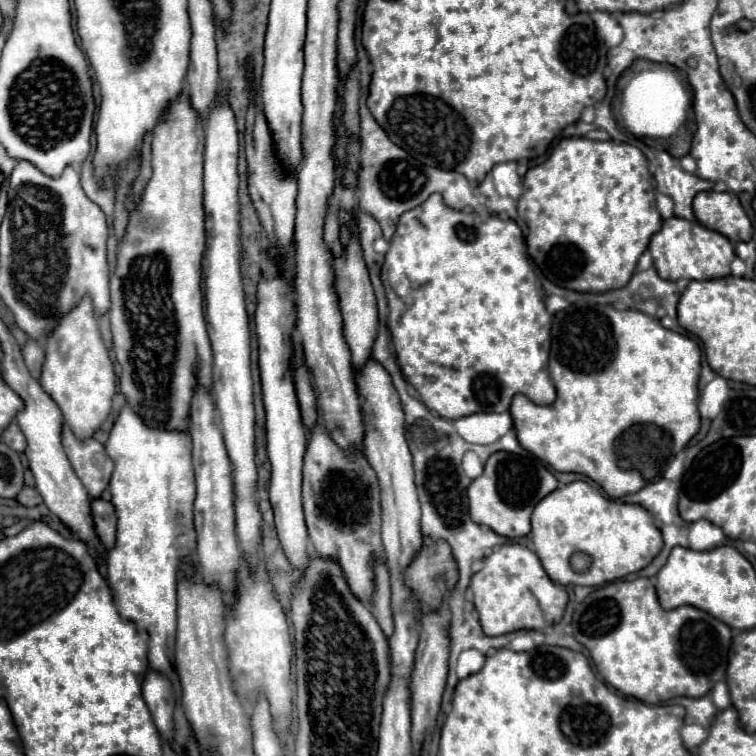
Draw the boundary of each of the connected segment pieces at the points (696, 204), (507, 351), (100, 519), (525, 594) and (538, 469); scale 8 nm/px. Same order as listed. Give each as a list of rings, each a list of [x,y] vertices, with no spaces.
[[[701,192],[693,200],[693,212],[705,228],[727,236],[733,244],[751,240],[751,220],[733,192]]]
[[[431,194],[421,206],[401,214],[397,230],[391,238],[389,252],[385,254],[385,264],[381,268],[381,280],[387,292],[389,315],[387,324],[397,364],[403,370],[407,382],[411,382],[419,394],[423,404],[429,410],[435,410],[439,416],[447,420],[457,420],[475,412],[507,412],[511,398],[515,394],[525,394],[535,404],[551,404],[555,400],[555,386],[547,372],[547,358],[549,358],[549,344],[551,344],[551,314],[545,308],[545,292],[529,264],[527,244],[521,234],[521,228],[513,220],[501,220],[499,216],[481,216],[477,212],[459,212],[443,204],[441,194]]]
[[[93,500],[91,502],[91,512],[97,528],[97,536],[103,542],[107,550],[115,546],[115,532],[113,532],[113,504],[105,500]]]
[[[503,544],[499,550],[493,550],[493,554],[485,558],[483,570],[473,574],[469,588],[487,636],[501,636],[517,630],[543,630],[559,624],[567,606],[567,592],[549,580],[537,554],[521,544]]]
[[[495,452],[489,456],[485,470],[475,478],[469,488],[469,514],[475,524],[489,526],[505,538],[523,538],[531,532],[531,512],[541,498],[551,494],[559,482],[535,456],[519,456],[511,452]]]

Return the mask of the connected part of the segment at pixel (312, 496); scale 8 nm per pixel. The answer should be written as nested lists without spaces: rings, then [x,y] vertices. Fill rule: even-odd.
[[[317,424],[311,430],[309,436],[309,446],[305,454],[305,466],[303,466],[303,512],[305,512],[305,522],[307,522],[307,532],[309,540],[319,556],[333,556],[341,562],[341,568],[345,570],[347,582],[357,594],[357,598],[369,602],[373,594],[373,568],[371,568],[371,558],[381,554],[383,544],[381,544],[381,506],[379,506],[379,490],[377,490],[377,476],[373,474],[373,468],[369,466],[367,458],[359,452],[353,450],[347,454],[341,450],[329,434]]]

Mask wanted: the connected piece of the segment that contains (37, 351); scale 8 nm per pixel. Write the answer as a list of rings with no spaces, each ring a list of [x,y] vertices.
[[[29,340],[25,346],[23,346],[23,358],[25,358],[25,364],[31,372],[31,376],[35,380],[39,380],[41,376],[41,368],[43,368],[43,362],[45,362],[45,352],[43,352],[43,346],[35,340]]]

